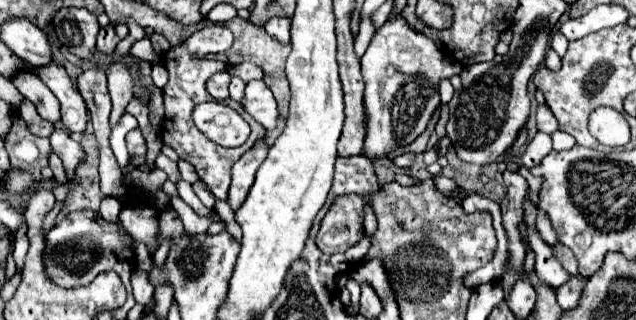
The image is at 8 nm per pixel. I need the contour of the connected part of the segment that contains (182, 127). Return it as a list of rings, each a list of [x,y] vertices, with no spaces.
[[[216,24],[196,31],[185,42],[171,46],[163,54],[163,66],[169,72],[169,82],[163,88],[163,98],[165,98],[165,126],[163,128],[165,128],[165,132],[161,132],[161,138],[163,138],[165,144],[169,144],[179,154],[179,158],[193,164],[195,172],[199,174],[199,180],[203,180],[209,186],[209,190],[217,198],[223,198],[223,200],[227,198],[229,184],[231,184],[231,166],[241,158],[243,152],[247,152],[253,146],[253,142],[257,138],[265,136],[265,128],[259,126],[259,122],[248,114],[239,102],[231,99],[226,100],[227,103],[234,105],[233,109],[244,118],[251,128],[250,136],[243,146],[223,148],[223,146],[211,142],[193,122],[195,106],[201,104],[201,102],[213,102],[215,100],[205,88],[207,78],[211,78],[213,74],[223,72],[227,68],[223,62],[211,62],[211,60],[205,60],[205,58],[207,58],[207,54],[229,50],[231,44],[233,44],[233,34],[227,30],[227,27]]]

